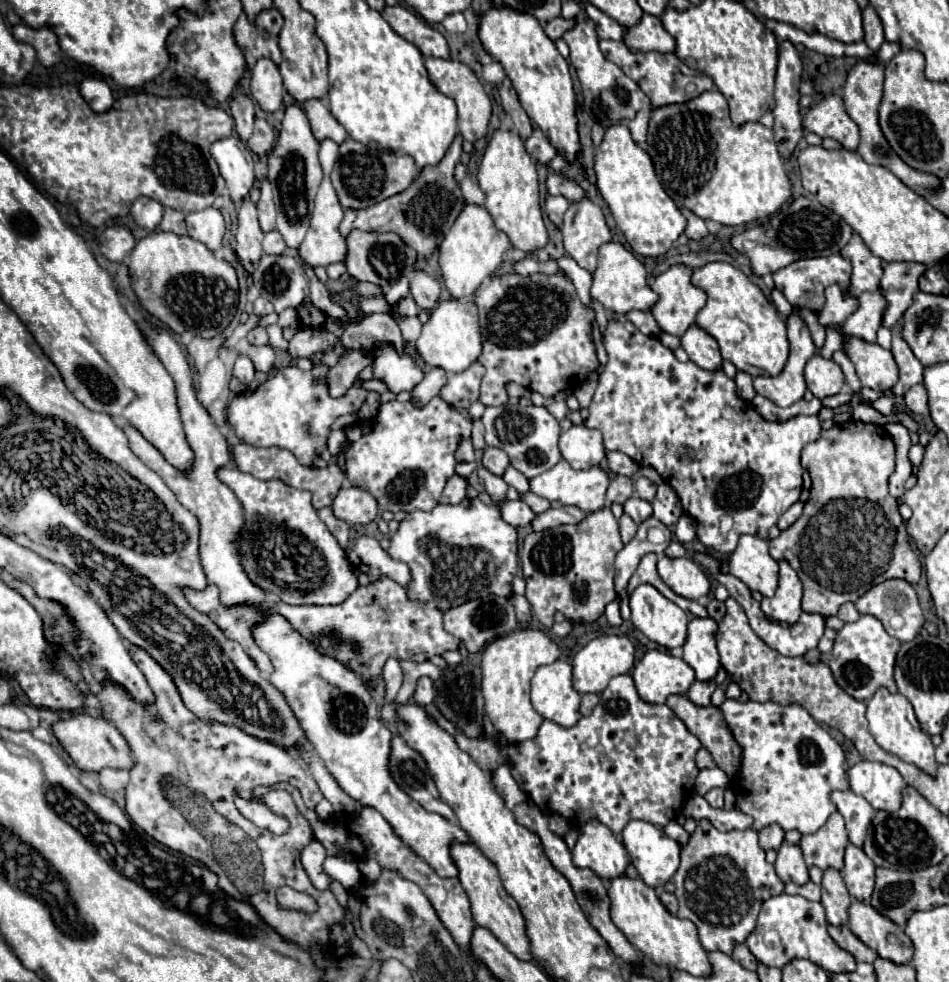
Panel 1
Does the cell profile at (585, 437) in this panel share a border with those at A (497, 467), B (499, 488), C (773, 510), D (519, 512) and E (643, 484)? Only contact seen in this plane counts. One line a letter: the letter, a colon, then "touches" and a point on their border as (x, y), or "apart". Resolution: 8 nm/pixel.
A: apart
B: apart
C: touches (599, 432)
D: apart
E: apart

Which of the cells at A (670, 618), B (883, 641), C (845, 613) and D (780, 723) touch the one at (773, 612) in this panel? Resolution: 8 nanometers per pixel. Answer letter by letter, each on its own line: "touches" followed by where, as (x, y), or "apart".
A: apart
B: apart
C: apart
D: apart

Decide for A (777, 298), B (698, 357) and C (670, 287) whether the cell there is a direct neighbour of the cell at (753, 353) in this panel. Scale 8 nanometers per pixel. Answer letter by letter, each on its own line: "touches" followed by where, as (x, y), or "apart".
A: touches (779, 312)
B: touches (712, 337)
C: touches (701, 290)

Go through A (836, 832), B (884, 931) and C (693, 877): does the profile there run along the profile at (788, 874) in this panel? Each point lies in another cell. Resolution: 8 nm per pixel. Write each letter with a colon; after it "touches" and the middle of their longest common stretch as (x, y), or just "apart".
A: touches (803, 856)
B: apart
C: touches (777, 874)

